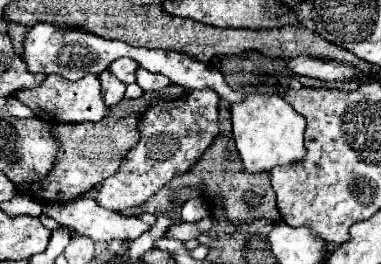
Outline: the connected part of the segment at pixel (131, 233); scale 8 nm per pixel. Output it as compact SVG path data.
M78 197L74 201L70 201L68 205L56 205L56 203L48 203L44 205L44 211L42 211L46 217L52 217L56 219L60 225L64 227L70 227L72 231L76 231L78 235L90 235L94 237L94 241L110 241L110 239L130 239L134 240L140 237L143 233L149 230L150 226L143 221L138 221L136 216L132 217L120 217L118 213L114 211L108 211L108 209L102 209L100 205L94 203L92 197Z

